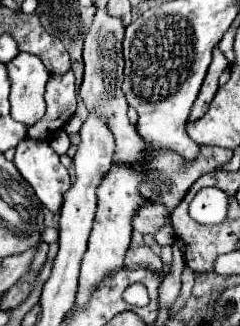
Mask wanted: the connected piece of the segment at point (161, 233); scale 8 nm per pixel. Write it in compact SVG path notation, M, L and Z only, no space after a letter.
M170 218L166 220L166 228L160 228L160 230L154 234L154 238L156 238L156 242L158 242L160 246L172 246L172 242L174 242L176 238L174 238L174 230L172 230L172 226L170 226Z

